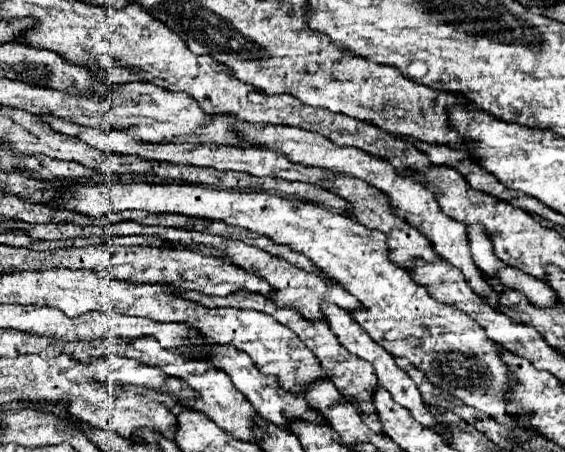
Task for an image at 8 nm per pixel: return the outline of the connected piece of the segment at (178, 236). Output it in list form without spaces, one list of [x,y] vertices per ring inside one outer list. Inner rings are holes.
[[[118,222],[118,224],[110,224],[110,226],[76,226],[76,224],[24,224],[22,226],[32,238],[40,238],[40,240],[56,240],[56,238],[74,238],[74,236],[122,236],[122,234],[146,234],[146,236],[160,236],[162,240],[166,242],[181,242],[181,244],[212,244],[216,246],[218,252],[226,254],[230,258],[230,262],[238,268],[244,268],[248,272],[254,272],[258,276],[262,276],[266,282],[270,282],[270,286],[274,286],[276,290],[276,296],[272,298],[274,302],[278,302],[278,306],[290,306],[294,310],[298,310],[306,320],[310,322],[326,322],[326,316],[322,314],[320,310],[320,304],[322,302],[332,302],[344,310],[348,310],[350,314],[354,314],[356,310],[362,308],[362,304],[358,302],[358,298],[354,298],[350,292],[346,292],[340,284],[332,284],[330,280],[326,278],[320,278],[320,276],[314,276],[310,272],[304,272],[300,268],[296,268],[294,264],[278,258],[278,256],[272,256],[268,252],[262,252],[254,246],[248,246],[240,240],[230,240],[230,238],[222,238],[222,236],[212,236],[208,232],[197,232],[194,230],[186,230],[173,227],[162,226],[142,226],[138,222]]]

